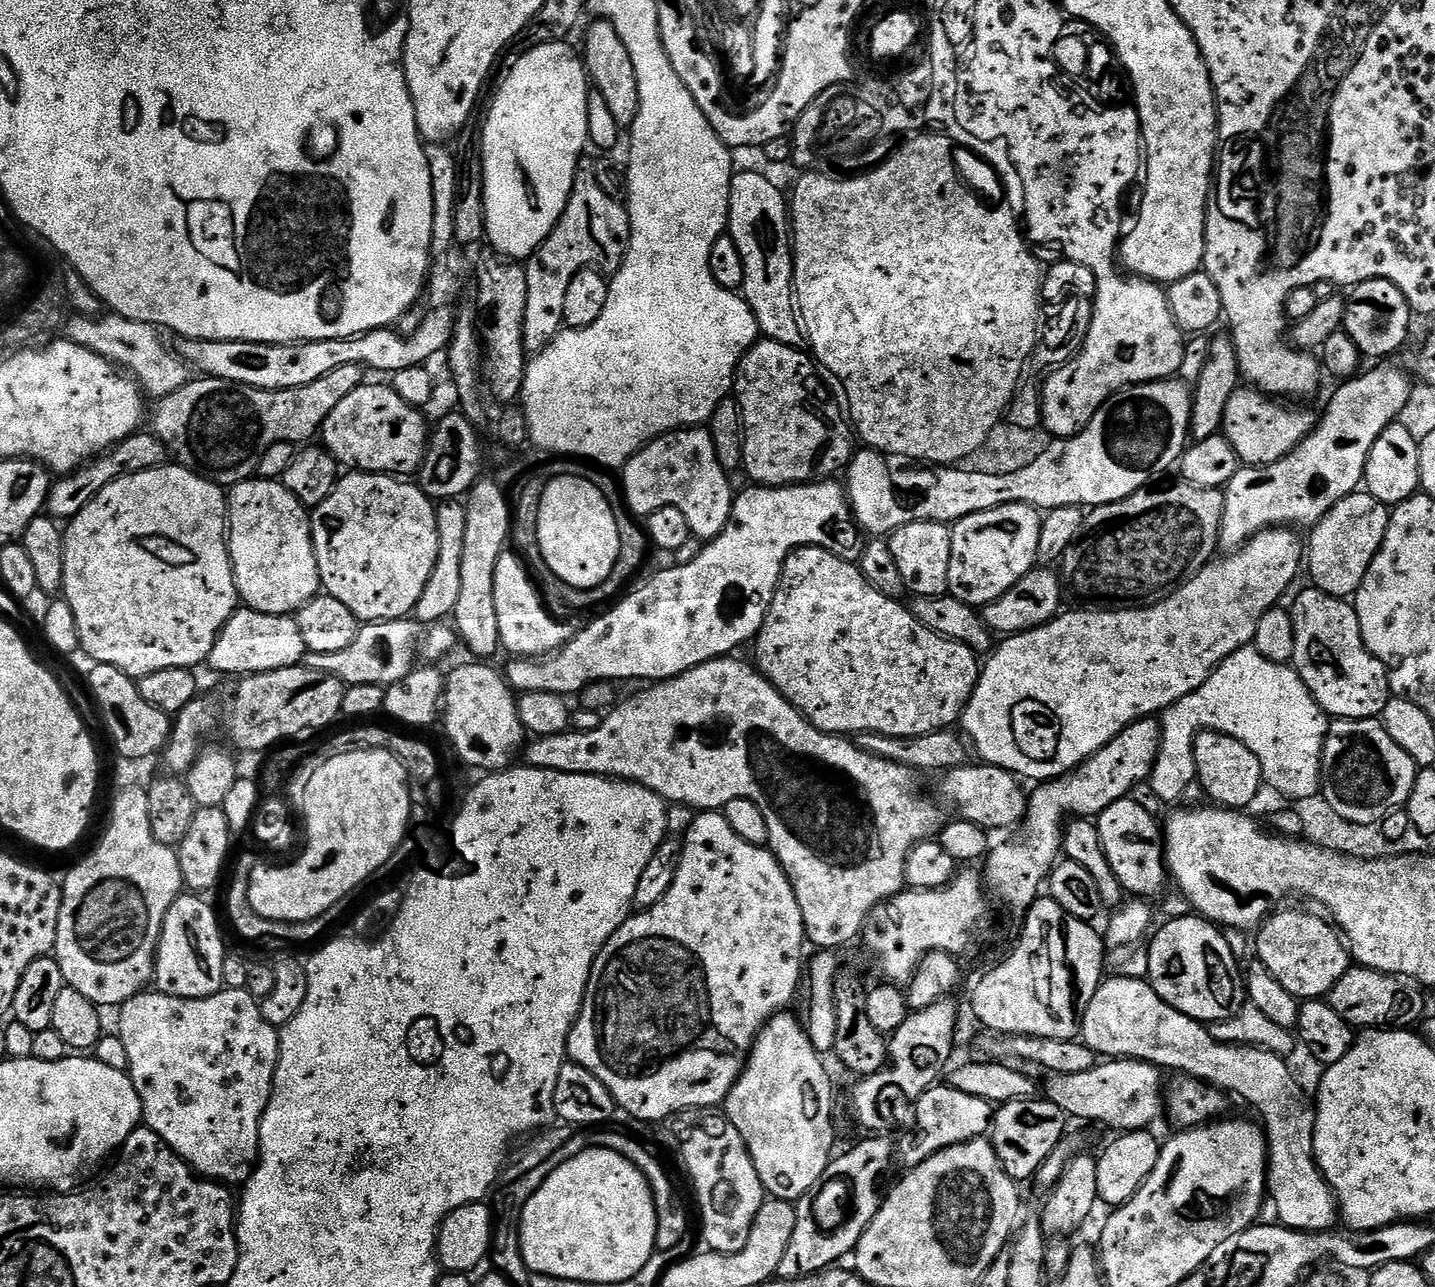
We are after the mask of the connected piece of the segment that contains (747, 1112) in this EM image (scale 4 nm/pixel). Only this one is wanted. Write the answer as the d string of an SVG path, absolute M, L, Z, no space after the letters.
M788 1010L777 1012L760 1029L752 1043L752 1051L748 1053L744 1070L722 1108L734 1126L738 1126L738 1134L742 1134L750 1150L750 1158L754 1158L754 1170L758 1170L758 1178L762 1178L765 1193L778 1200L795 1202L812 1189L818 1178L822 1178L828 1168L828 1161L833 1159L836 1128L828 1124L827 1118L823 1116L824 1104L832 1100L832 1080L824 1065L825 1057L814 1050L807 1027L801 1021L799 1024L790 1013Z

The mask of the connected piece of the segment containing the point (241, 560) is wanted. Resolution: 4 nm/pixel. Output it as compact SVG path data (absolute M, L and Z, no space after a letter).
M253 478L231 485L227 493L226 535L236 595L243 607L262 614L290 616L318 595L322 585L312 545L309 509L279 479Z

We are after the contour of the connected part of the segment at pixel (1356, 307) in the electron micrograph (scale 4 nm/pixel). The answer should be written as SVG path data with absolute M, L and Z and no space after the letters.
M1380 277L1367 280L1351 289L1351 296L1344 304L1343 331L1355 342L1361 355L1367 359L1382 358L1400 349L1408 338L1414 313L1403 291L1391 279Z

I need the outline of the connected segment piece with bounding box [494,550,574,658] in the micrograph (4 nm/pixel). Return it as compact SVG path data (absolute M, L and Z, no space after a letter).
M505 550L498 558L498 566L494 566L494 607L498 610L500 643L505 653L513 652L511 655L516 658L544 658L559 652L572 639L574 628L559 624L543 603L541 589L534 583L525 561L515 551Z

